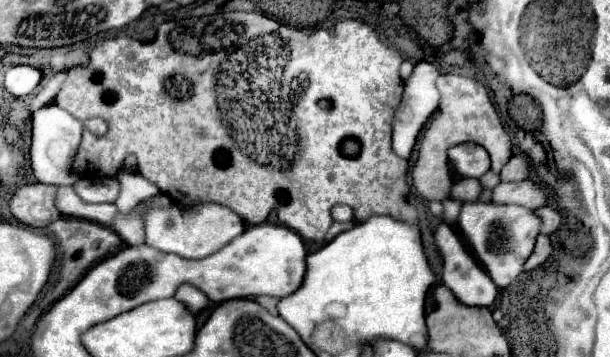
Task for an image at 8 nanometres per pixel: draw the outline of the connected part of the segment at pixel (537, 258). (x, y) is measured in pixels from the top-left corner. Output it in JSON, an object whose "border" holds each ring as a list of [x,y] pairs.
{"border":[[[540,234],[538,240],[536,240],[536,248],[526,262],[526,270],[534,270],[536,266],[544,264],[550,258],[550,254],[552,254],[552,240],[550,240],[550,236]]]}

